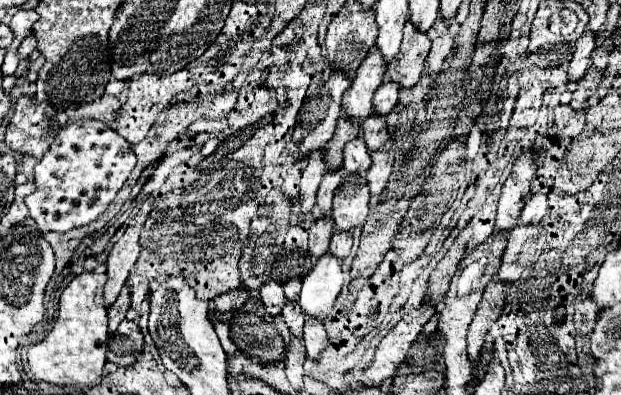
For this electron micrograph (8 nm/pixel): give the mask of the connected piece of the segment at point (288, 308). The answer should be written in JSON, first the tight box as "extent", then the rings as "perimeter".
{"extent":[281,301,305,339],"perimeter":[[[287,301],[285,307],[283,307],[283,311],[281,311],[281,315],[283,315],[285,323],[287,323],[289,329],[291,329],[291,335],[295,335],[297,339],[301,339],[301,337],[303,337],[305,317],[303,317],[303,313],[299,313],[297,301]]]}

